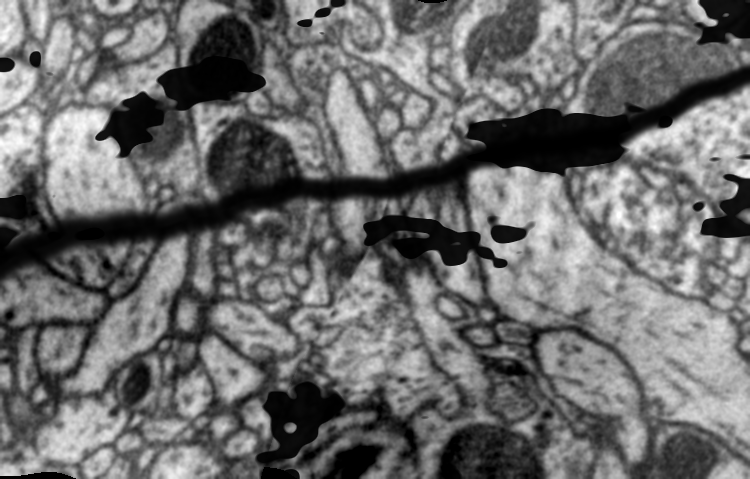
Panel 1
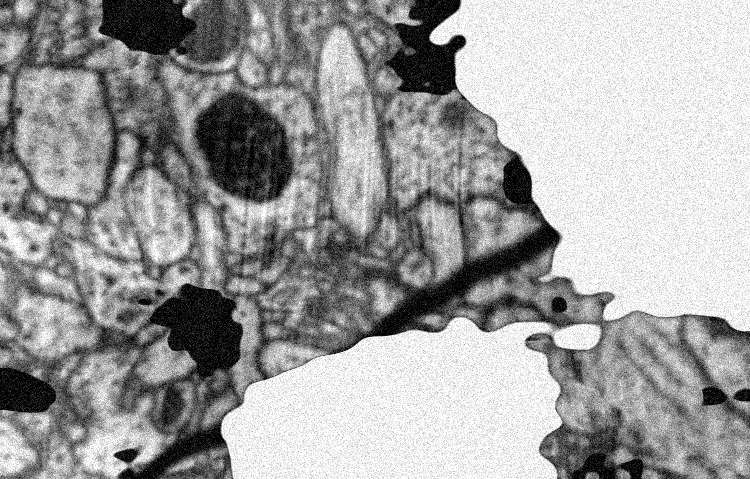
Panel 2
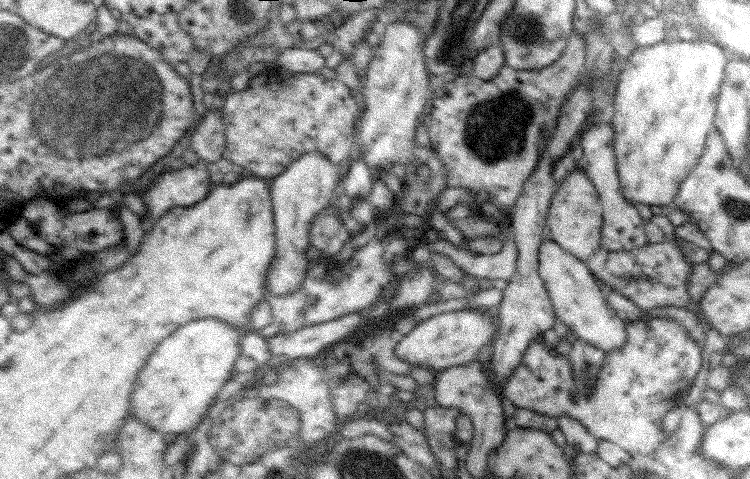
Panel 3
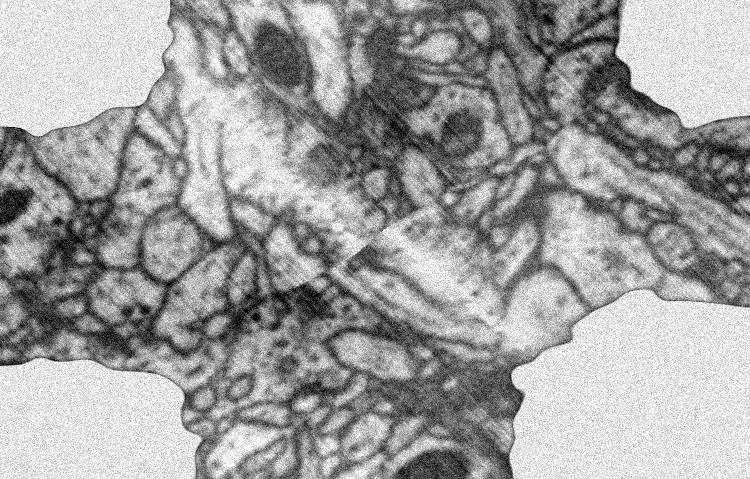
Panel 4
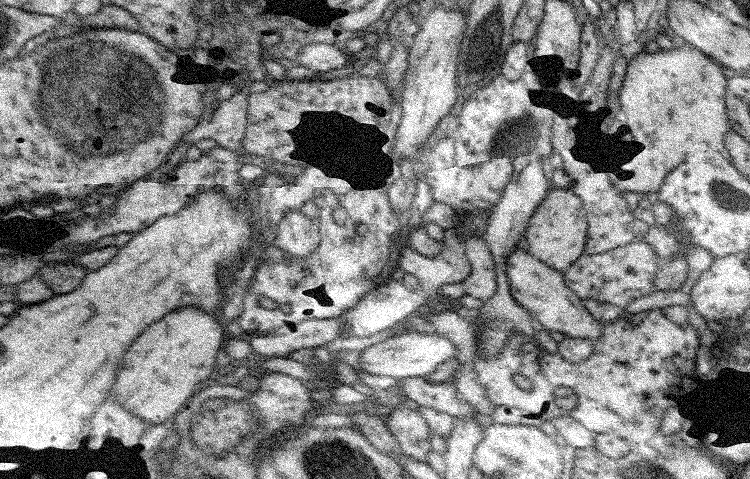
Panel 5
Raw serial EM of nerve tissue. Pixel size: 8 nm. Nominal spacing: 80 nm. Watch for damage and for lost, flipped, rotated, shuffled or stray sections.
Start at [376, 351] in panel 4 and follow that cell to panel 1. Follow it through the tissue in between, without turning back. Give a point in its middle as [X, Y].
[262, 338]

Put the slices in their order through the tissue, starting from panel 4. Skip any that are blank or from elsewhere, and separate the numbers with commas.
4, 5, 3, 2, 1

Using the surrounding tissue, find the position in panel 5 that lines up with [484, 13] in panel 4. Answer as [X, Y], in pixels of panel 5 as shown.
[259, 22]

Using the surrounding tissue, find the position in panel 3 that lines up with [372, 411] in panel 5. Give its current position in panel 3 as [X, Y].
[393, 410]

